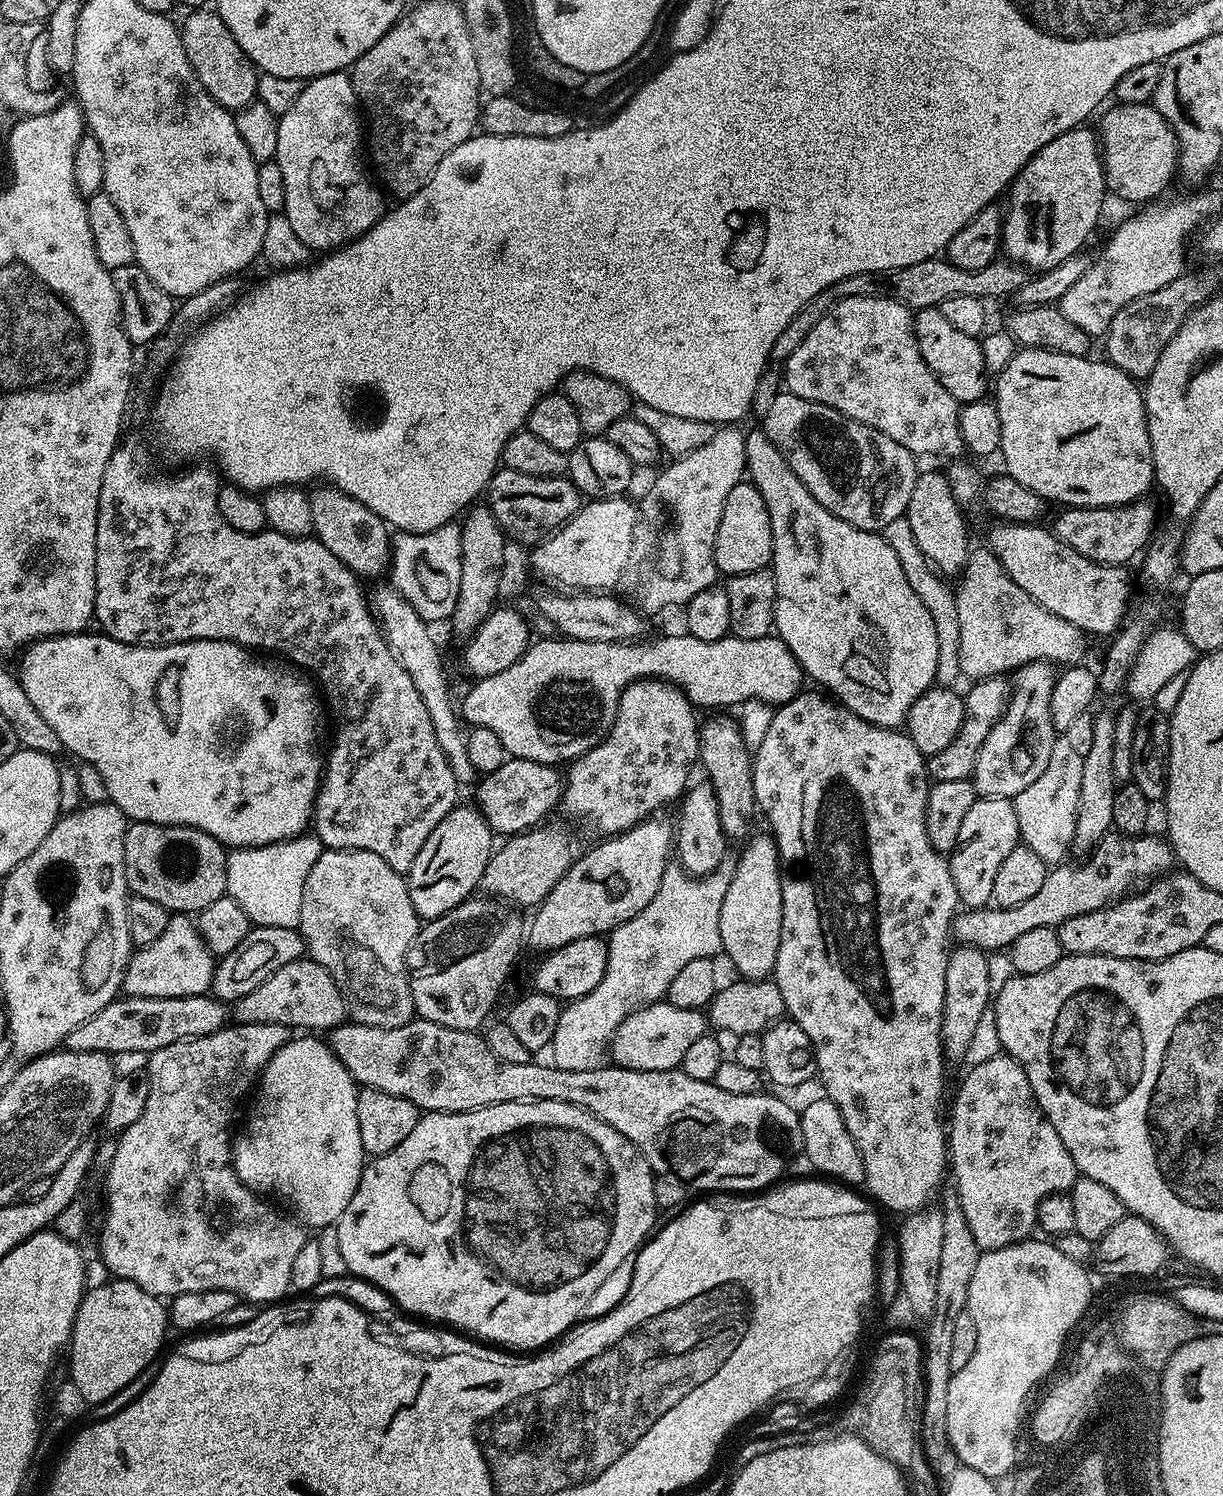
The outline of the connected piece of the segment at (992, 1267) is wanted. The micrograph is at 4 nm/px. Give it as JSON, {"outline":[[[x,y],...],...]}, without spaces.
{"outline":[[[1029,1238],[1010,1246],[981,1251],[978,1267],[974,1269],[970,1281],[966,1309],[970,1318],[974,1318],[978,1342],[970,1362],[952,1374],[950,1390],[946,1393],[946,1430],[951,1455],[957,1456],[961,1465],[969,1463],[972,1467],[995,1473],[998,1477],[1013,1471],[1018,1464],[1016,1435],[1020,1432],[1022,1418],[1016,1409],[1021,1402],[1026,1403],[1030,1399],[1033,1395],[1032,1387],[1039,1380],[1047,1381],[1056,1372],[1062,1360],[1060,1351],[1092,1300],[1089,1269],[1074,1262],[1074,1258],[1066,1258],[1066,1254],[1062,1254],[1055,1243],[1044,1238],[1036,1239]]]}

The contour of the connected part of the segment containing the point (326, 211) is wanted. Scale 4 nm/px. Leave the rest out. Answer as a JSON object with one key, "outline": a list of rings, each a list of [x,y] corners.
{"outline":[[[347,71],[322,74],[307,81],[298,102],[294,102],[294,106],[280,116],[275,161],[282,169],[282,179],[286,185],[282,214],[290,218],[290,227],[310,250],[316,251],[317,248],[317,253],[327,254],[344,247],[351,240],[366,234],[366,230],[374,227],[386,211],[385,193],[372,185],[365,157],[364,160],[360,157],[360,148],[362,152],[362,105]]]}

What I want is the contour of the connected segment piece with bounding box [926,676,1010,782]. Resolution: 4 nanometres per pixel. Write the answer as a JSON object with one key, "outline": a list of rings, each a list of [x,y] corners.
{"outline":[[[991,676],[985,680],[978,680],[971,687],[969,692],[963,693],[964,721],[954,742],[950,742],[950,746],[946,746],[946,750],[942,750],[936,756],[927,757],[926,767],[933,781],[954,782],[969,779],[974,762],[978,758],[978,750],[982,750],[982,742],[986,742],[986,734],[990,734],[990,730],[1008,706],[1010,684],[1004,676]]]}

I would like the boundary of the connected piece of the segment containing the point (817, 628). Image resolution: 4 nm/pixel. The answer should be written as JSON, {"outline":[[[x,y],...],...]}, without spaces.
{"outline":[[[763,430],[747,433],[746,454],[748,455],[747,479],[762,494],[762,500],[766,502],[768,507],[772,526],[772,562],[770,567],[776,579],[775,635],[786,642],[809,681],[811,679],[817,680],[821,684],[817,684],[821,689],[827,690],[845,708],[858,714],[866,722],[877,724],[883,728],[899,729],[908,719],[910,706],[914,706],[914,702],[927,688],[933,687],[936,679],[938,634],[934,631],[934,618],[930,618],[930,610],[926,610],[926,606],[922,606],[922,598],[918,598],[918,594],[914,594],[910,582],[906,582],[902,562],[898,562],[898,554],[894,554],[894,550],[890,550],[883,535],[879,532],[867,532],[858,526],[850,526],[850,522],[830,514],[830,510],[826,510],[826,506],[822,506],[822,502],[818,502],[818,498],[814,498],[814,494],[810,494],[810,490],[806,490],[806,486],[802,486],[802,478],[798,478],[798,474],[794,474],[794,470],[790,470],[786,458],[778,450],[778,446],[774,446],[772,439]]]}

